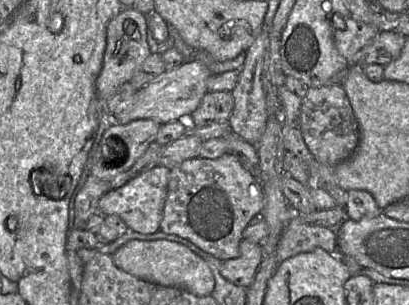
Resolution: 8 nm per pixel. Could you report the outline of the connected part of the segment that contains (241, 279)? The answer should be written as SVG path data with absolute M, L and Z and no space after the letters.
M242 239L240 255L222 261L220 272L231 283L247 288L253 282L263 257L262 243Z

